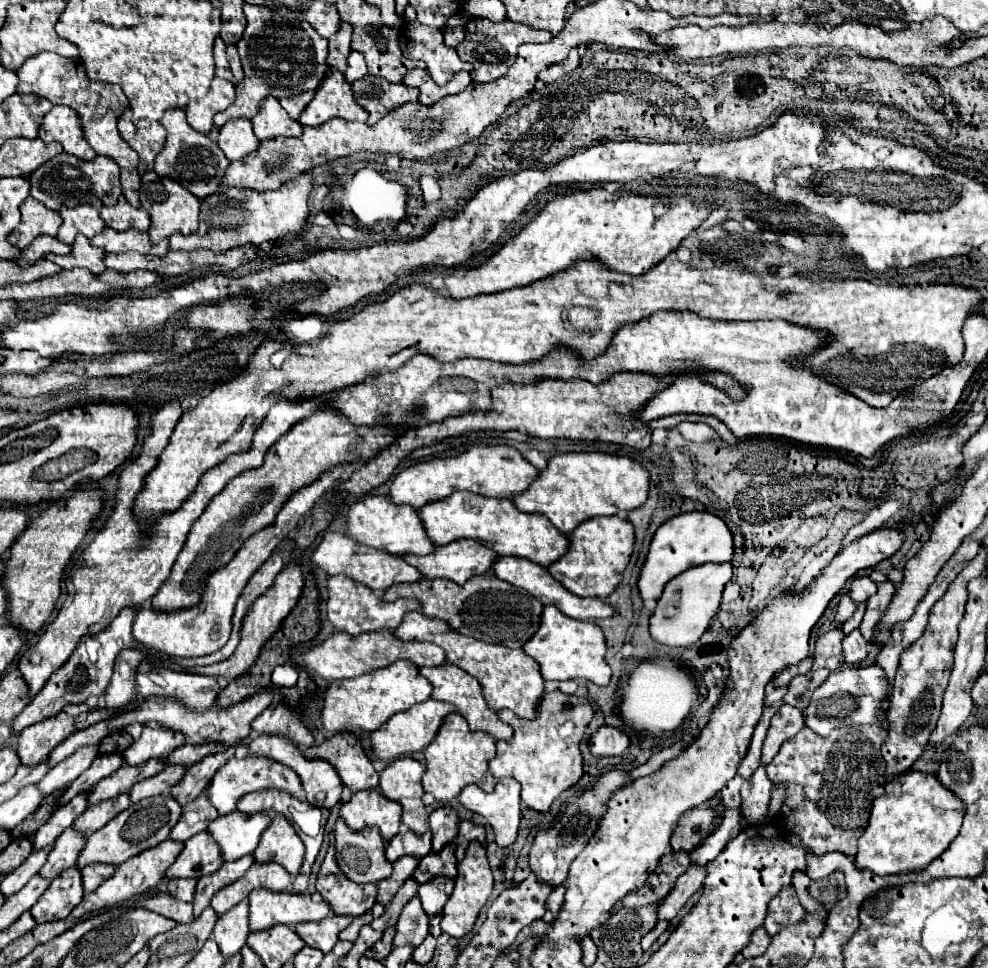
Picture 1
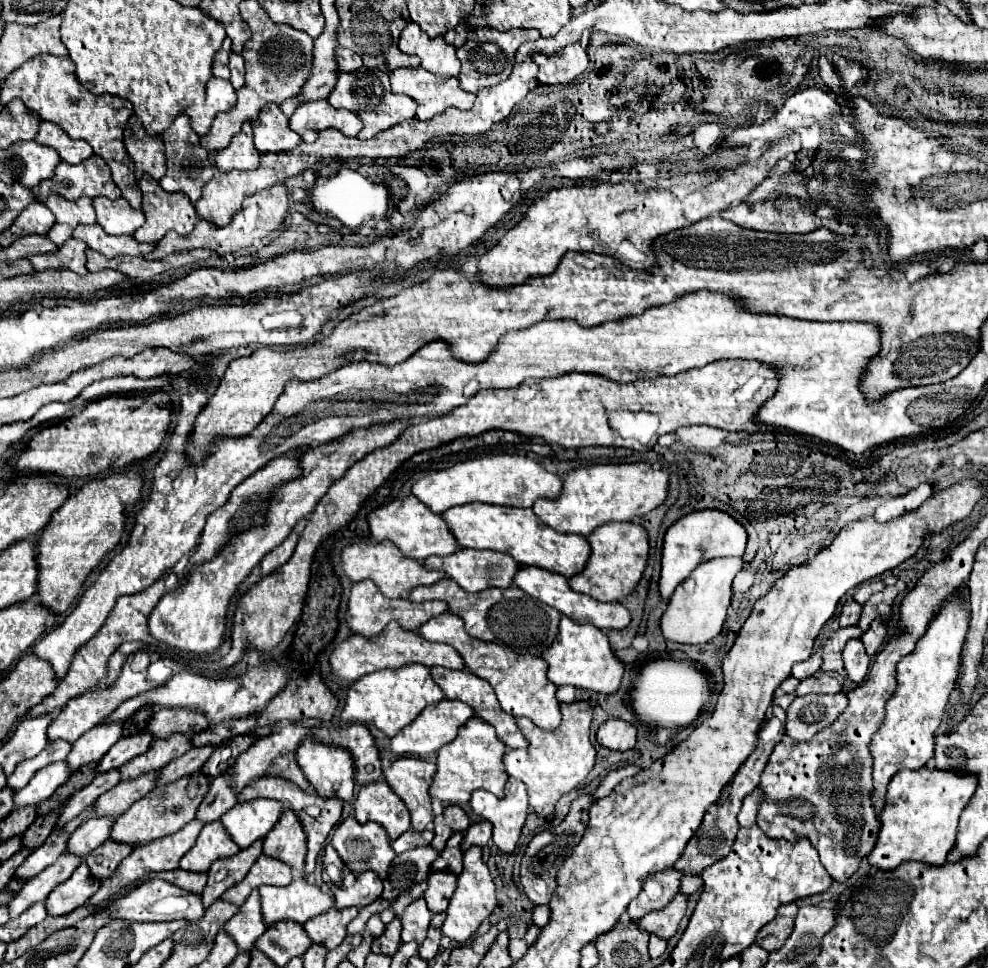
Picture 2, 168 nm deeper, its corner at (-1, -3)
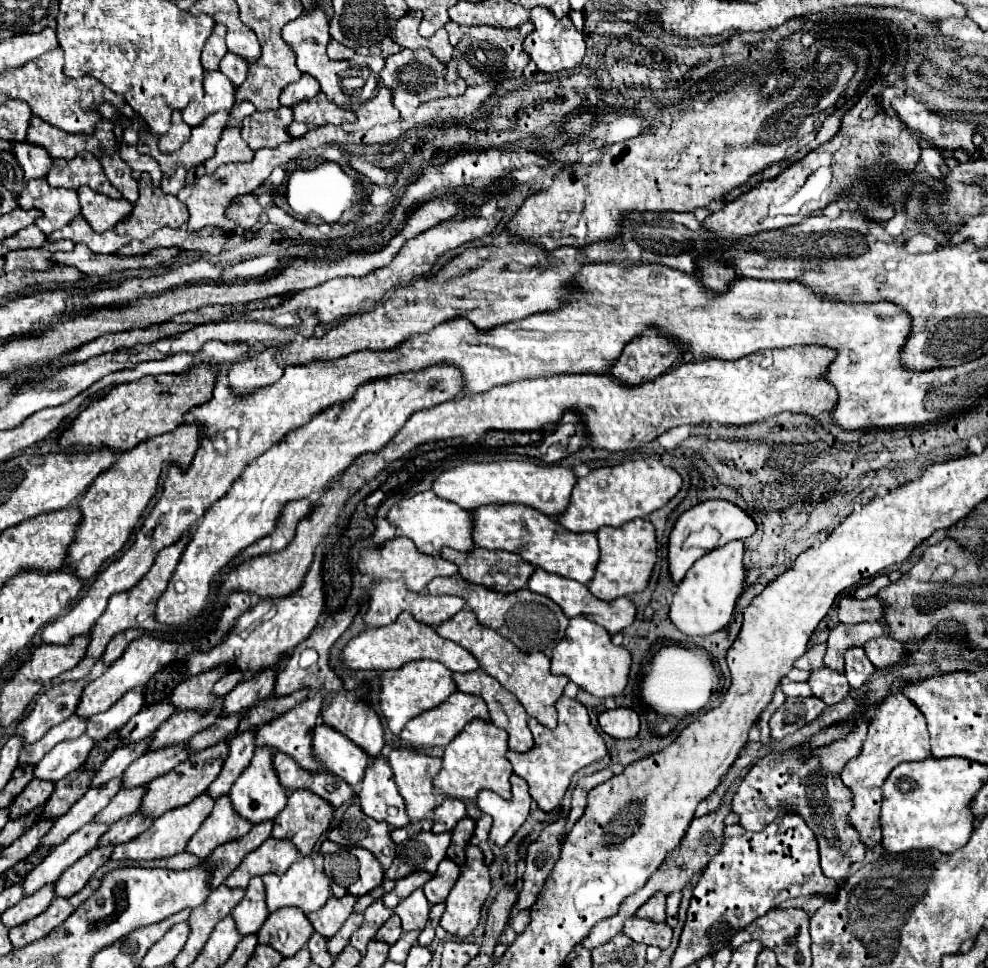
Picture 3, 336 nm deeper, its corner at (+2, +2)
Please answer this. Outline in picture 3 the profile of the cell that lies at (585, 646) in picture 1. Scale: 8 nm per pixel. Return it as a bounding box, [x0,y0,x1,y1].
[552,617,632,697]

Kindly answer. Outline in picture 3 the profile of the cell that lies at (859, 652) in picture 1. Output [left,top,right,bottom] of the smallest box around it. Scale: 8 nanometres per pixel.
[844,649,876,689]

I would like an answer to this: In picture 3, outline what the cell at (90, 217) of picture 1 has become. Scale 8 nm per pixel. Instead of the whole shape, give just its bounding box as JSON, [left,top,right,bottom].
[18,179,80,235]

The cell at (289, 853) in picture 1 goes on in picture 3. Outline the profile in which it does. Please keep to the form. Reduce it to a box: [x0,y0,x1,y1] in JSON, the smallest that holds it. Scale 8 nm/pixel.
[272,789,334,855]

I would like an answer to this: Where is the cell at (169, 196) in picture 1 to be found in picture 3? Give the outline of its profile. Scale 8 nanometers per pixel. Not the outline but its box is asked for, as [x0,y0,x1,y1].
[114,175,188,241]

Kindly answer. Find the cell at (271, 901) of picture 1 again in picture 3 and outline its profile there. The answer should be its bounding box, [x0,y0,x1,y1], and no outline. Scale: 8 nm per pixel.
[262,857,330,913]

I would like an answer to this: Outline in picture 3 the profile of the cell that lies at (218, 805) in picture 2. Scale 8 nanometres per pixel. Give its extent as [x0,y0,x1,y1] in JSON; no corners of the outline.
[208,729,256,799]

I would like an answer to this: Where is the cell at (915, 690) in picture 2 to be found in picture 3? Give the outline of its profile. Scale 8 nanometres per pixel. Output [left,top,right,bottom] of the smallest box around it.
[840,679,932,849]

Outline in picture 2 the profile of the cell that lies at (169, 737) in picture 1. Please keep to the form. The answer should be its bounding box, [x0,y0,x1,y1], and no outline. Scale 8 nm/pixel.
[145,708,209,740]

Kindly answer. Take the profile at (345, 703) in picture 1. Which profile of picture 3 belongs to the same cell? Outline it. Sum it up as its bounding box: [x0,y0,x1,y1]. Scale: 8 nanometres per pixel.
[380,659,456,735]

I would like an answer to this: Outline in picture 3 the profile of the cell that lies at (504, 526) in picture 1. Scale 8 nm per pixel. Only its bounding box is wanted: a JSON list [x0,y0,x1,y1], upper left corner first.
[472,505,598,583]

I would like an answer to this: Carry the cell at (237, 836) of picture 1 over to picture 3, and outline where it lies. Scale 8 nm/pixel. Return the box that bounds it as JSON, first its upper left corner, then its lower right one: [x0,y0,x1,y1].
[230,747,286,825]

